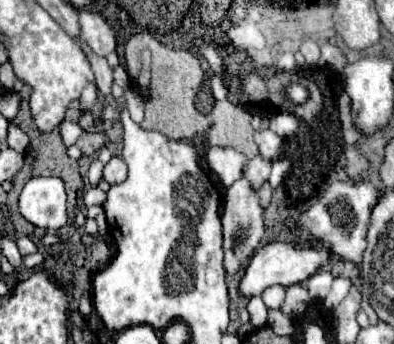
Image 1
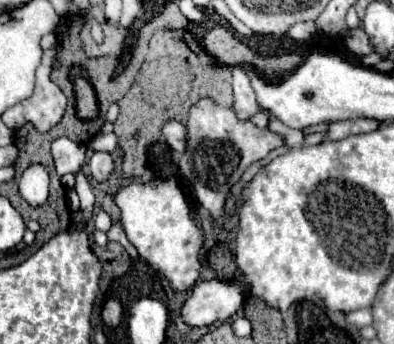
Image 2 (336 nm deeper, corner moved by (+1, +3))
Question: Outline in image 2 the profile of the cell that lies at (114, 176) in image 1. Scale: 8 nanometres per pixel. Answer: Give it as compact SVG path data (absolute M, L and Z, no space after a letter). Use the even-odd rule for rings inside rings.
M94 153L90 159L90 175L96 181L106 181L114 169L114 159L110 153Z

